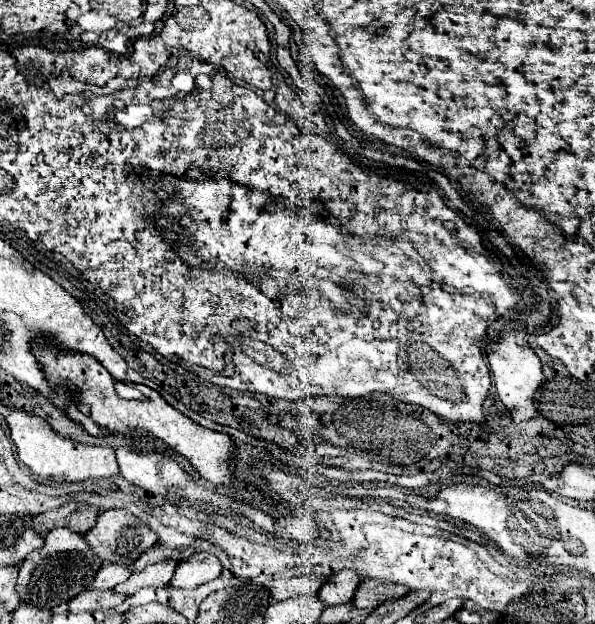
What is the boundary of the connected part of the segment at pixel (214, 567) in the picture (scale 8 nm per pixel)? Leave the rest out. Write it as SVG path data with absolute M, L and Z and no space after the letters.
M208 550L198 552L198 556L190 556L188 560L180 562L176 568L176 574L170 582L174 588L196 588L204 582L210 582L220 576L222 562Z

